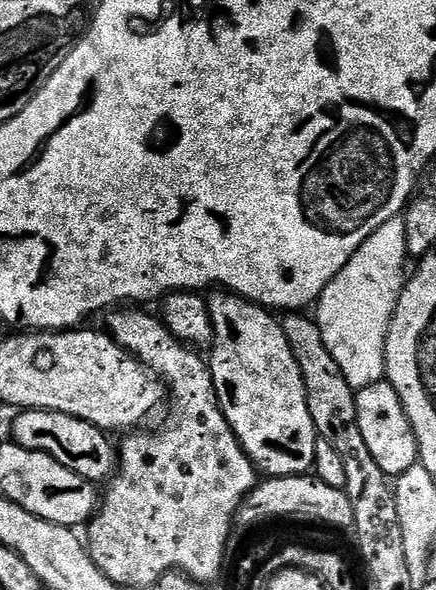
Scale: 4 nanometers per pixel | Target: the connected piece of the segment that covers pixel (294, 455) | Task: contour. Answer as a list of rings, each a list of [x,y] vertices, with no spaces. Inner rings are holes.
[[[224,290],[210,291],[207,305],[213,327],[213,342],[207,352],[209,373],[213,375],[219,406],[231,430],[237,435],[241,449],[249,455],[254,469],[266,477],[303,476],[312,473],[319,439],[317,427],[307,406],[307,390],[303,386],[299,364],[295,362],[295,354],[291,354],[291,344],[283,334],[281,320],[270,309]]]

